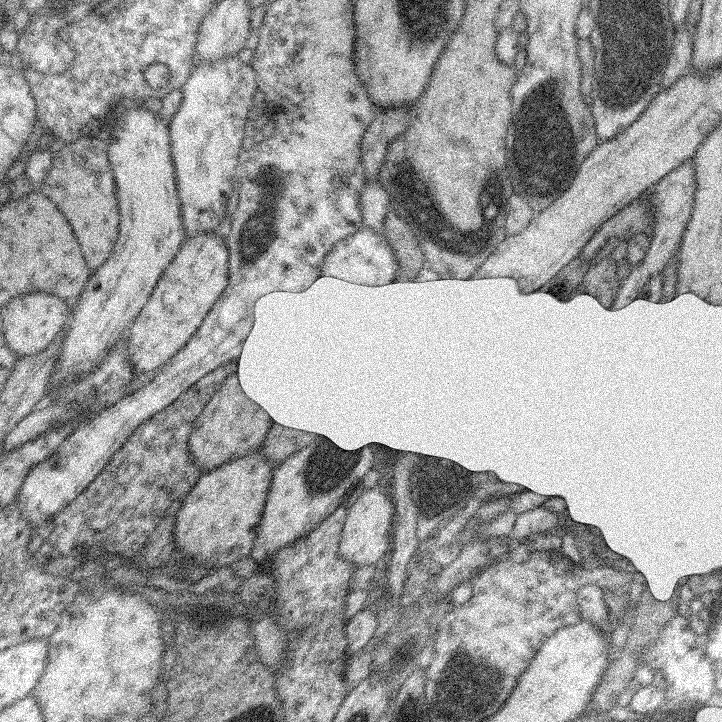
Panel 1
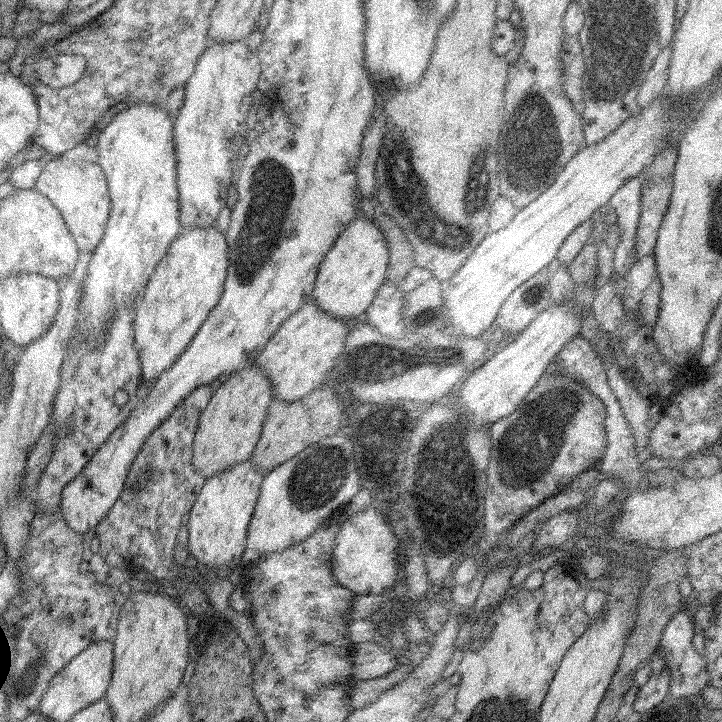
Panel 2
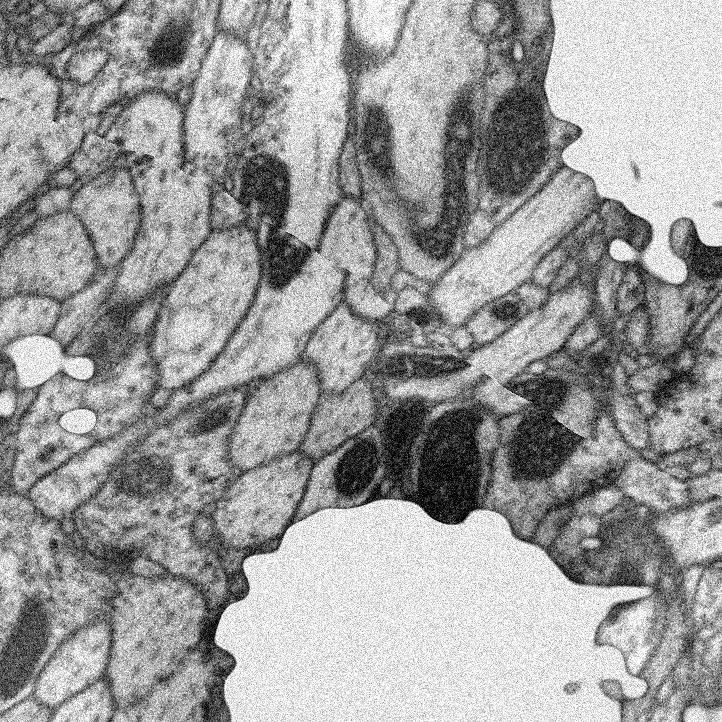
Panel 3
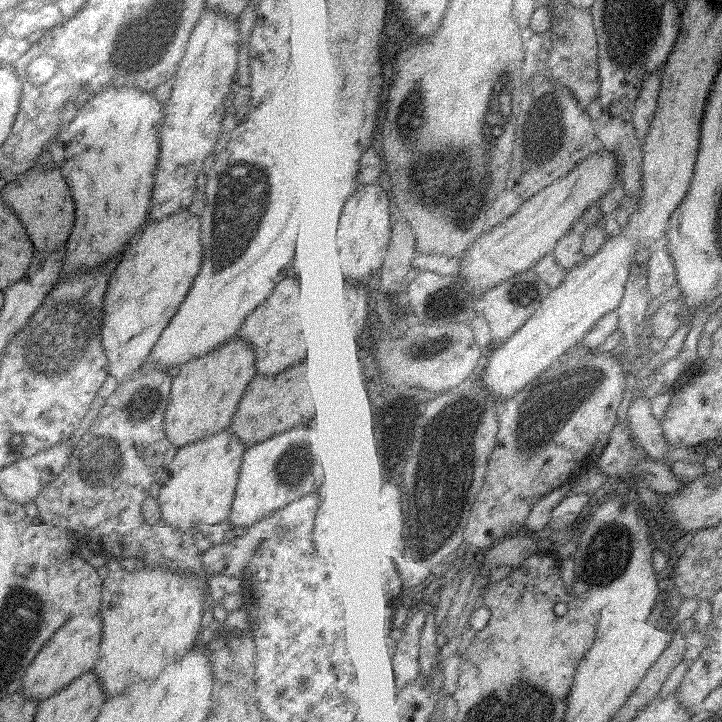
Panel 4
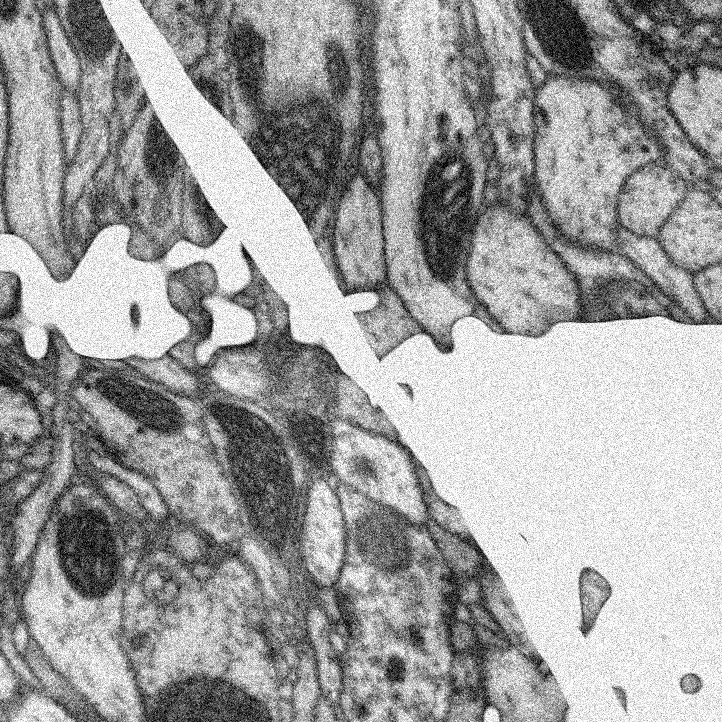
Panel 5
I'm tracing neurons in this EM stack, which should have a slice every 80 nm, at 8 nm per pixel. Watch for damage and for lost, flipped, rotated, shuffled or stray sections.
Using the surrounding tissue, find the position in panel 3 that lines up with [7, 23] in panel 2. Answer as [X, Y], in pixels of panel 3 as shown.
[31, 21]

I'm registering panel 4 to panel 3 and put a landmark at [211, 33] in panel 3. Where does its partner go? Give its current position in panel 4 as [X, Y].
[190, 32]

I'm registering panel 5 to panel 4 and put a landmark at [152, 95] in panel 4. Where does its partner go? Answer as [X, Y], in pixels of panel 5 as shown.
[551, 89]

